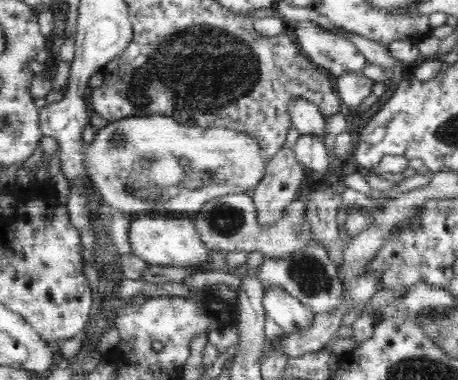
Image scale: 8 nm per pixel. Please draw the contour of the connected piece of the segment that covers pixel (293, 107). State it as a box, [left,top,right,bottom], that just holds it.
[288,99,325,137]

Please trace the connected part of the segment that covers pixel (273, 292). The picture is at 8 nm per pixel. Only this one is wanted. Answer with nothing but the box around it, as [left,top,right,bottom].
[263,286,316,335]

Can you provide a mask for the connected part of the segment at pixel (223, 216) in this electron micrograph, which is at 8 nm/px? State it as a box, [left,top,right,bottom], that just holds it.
[193,192,322,257]

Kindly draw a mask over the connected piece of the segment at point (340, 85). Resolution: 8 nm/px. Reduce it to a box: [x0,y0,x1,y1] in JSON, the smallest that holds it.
[334,71,374,110]

